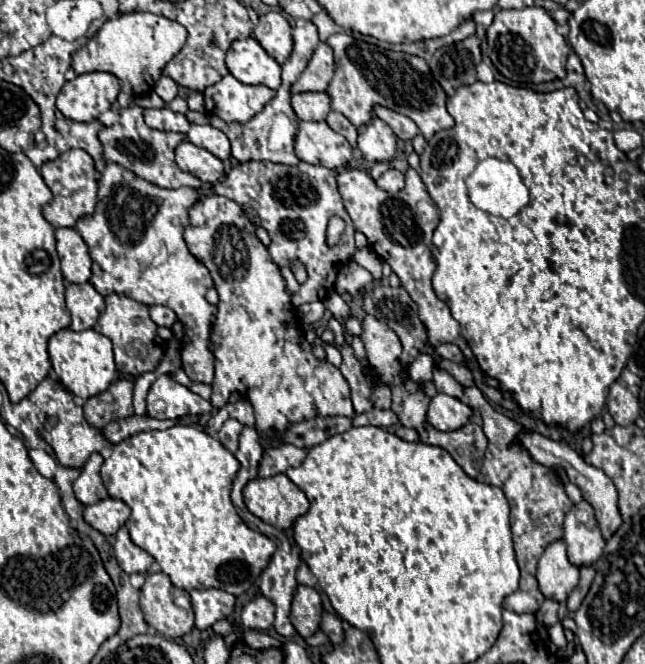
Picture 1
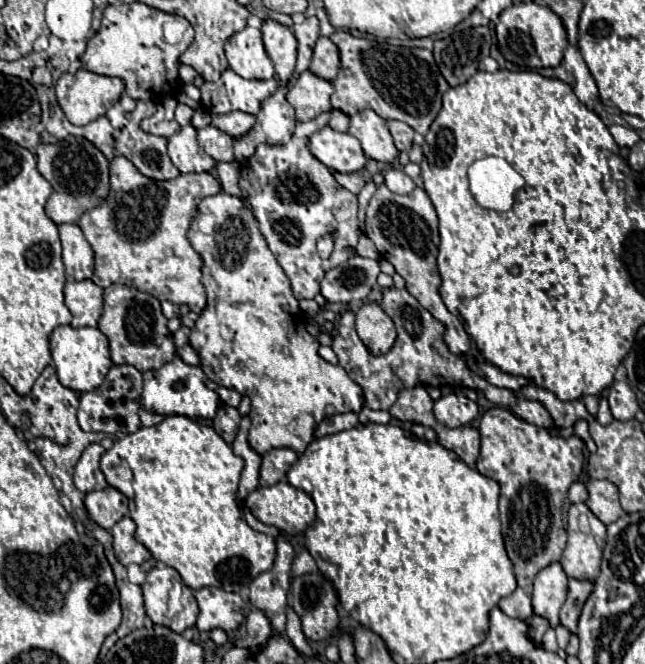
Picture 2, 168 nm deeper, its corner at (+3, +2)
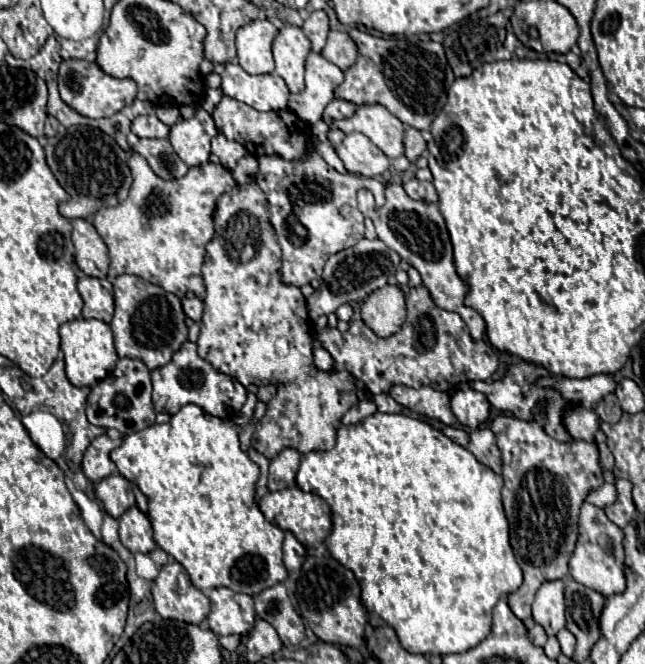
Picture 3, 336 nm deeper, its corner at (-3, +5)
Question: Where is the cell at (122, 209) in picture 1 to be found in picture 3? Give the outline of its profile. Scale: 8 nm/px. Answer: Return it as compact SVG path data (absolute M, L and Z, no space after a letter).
M136 152L130 154L128 166L134 176L128 198L116 208L98 210L90 218L110 250L110 278L134 274L146 282L162 286L178 298L182 298L184 292L194 292L198 298L204 298L204 248L214 238L212 216L218 196L236 186L230 170L222 164L206 162L204 166L192 166L180 180L162 180Z

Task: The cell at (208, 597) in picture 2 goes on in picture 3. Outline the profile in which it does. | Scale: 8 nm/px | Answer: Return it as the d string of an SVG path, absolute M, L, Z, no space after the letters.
M214 588L208 592L212 602L208 624L216 636L248 634L256 622L254 600L248 594L238 594L230 588Z

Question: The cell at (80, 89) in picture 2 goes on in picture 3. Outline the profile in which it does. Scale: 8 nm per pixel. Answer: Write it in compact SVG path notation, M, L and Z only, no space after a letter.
M64 60L58 70L58 90L62 100L74 108L78 114L88 116L88 118L106 118L116 112L120 112L124 106L130 106L136 98L136 84L134 80L120 80L114 76L108 76L98 68L96 62L88 60Z

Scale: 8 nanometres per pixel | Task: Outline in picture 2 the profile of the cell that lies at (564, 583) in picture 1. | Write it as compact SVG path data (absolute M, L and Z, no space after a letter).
M550 563L534 577L534 593L532 593L532 607L536 615L542 615L556 627L558 611L568 595L568 575L564 573L560 563Z

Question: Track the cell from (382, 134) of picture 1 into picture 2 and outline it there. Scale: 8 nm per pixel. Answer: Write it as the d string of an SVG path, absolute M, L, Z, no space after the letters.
M372 109L360 111L354 117L350 117L348 133L360 141L364 155L368 159L374 159L380 163L392 163L398 157L398 149L392 141L386 119L378 117Z

